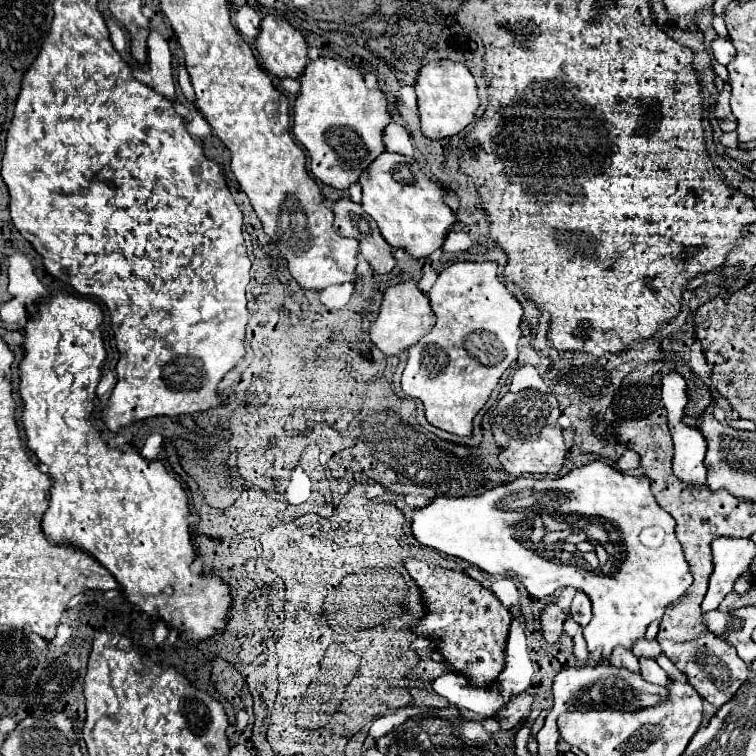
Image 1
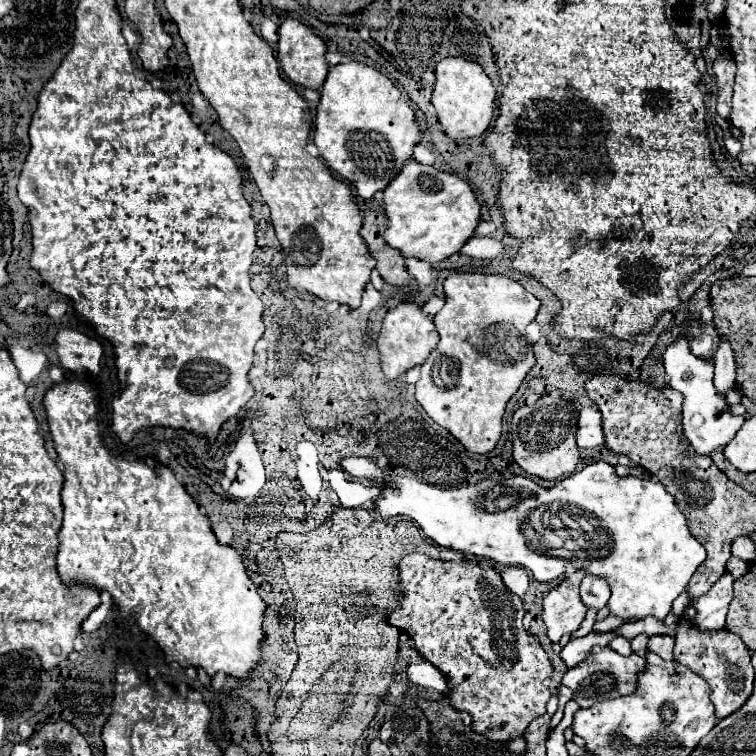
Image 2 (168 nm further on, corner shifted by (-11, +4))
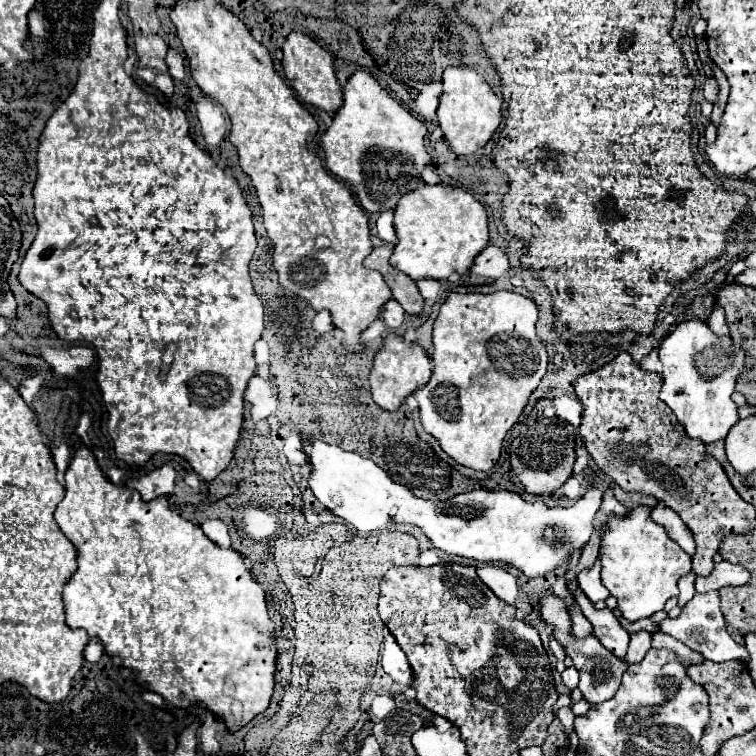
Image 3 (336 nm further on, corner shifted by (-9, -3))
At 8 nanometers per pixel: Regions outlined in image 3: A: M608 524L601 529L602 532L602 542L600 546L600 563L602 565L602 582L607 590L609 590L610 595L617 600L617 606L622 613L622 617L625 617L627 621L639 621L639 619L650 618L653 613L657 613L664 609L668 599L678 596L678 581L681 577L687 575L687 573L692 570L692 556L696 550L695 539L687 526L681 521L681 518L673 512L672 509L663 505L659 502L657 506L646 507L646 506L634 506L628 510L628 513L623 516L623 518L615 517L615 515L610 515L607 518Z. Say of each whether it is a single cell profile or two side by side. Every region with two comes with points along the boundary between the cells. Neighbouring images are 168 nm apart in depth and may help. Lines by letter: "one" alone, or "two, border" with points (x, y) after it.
A: two, border (652, 507), (649, 515), (691, 558)

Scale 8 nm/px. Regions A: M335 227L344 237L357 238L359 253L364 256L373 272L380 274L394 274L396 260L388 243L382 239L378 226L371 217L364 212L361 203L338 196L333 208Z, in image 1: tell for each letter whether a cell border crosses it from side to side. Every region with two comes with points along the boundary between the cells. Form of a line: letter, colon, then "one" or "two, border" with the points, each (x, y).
A: one

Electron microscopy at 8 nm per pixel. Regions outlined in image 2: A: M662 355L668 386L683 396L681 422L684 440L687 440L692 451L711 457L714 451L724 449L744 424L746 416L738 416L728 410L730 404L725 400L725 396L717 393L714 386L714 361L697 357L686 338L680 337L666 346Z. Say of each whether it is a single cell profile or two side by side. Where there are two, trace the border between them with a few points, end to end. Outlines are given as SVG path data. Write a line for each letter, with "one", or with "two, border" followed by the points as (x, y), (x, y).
A: one

